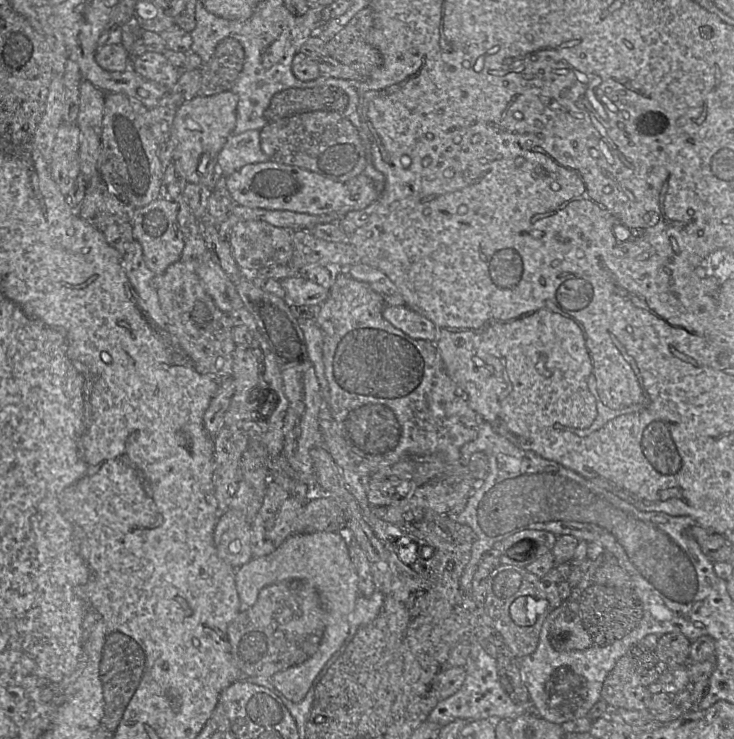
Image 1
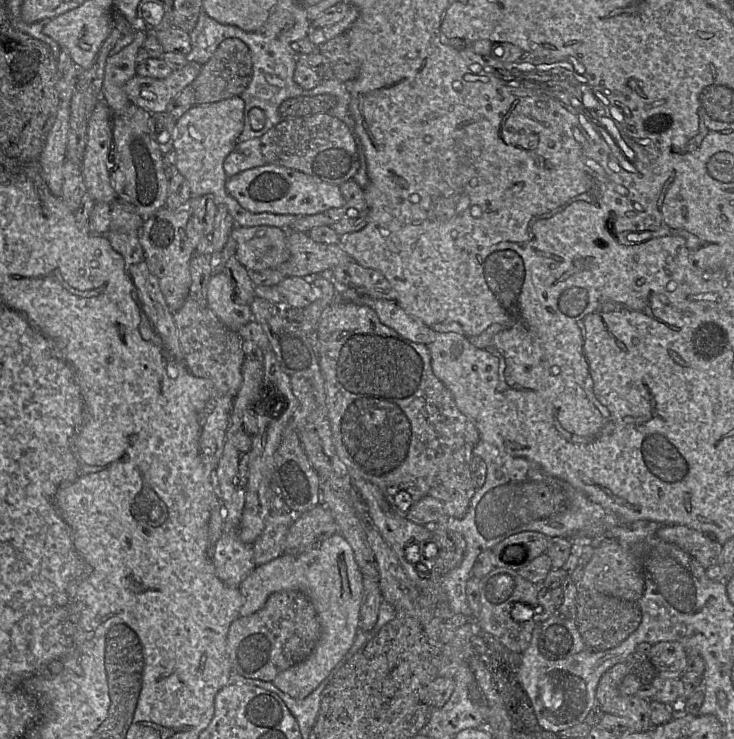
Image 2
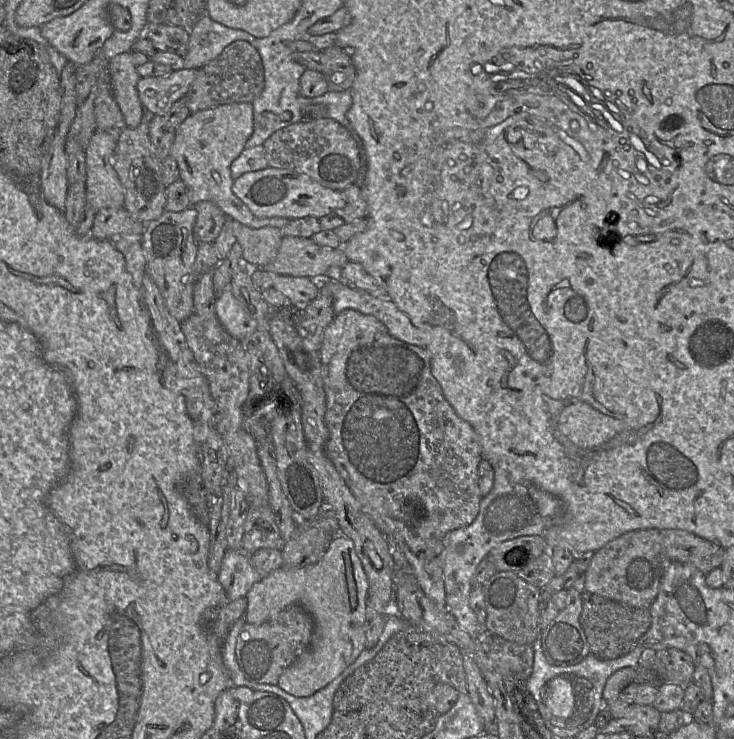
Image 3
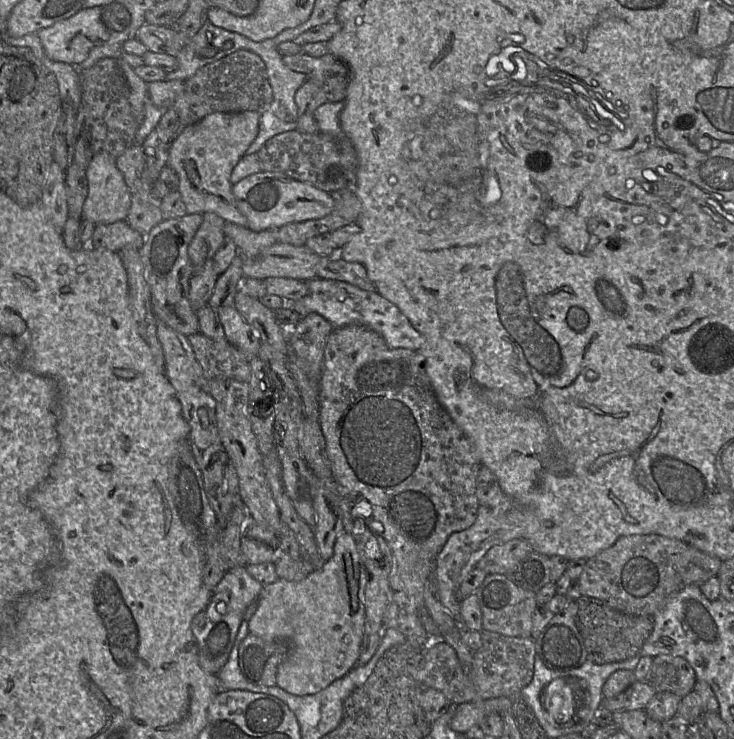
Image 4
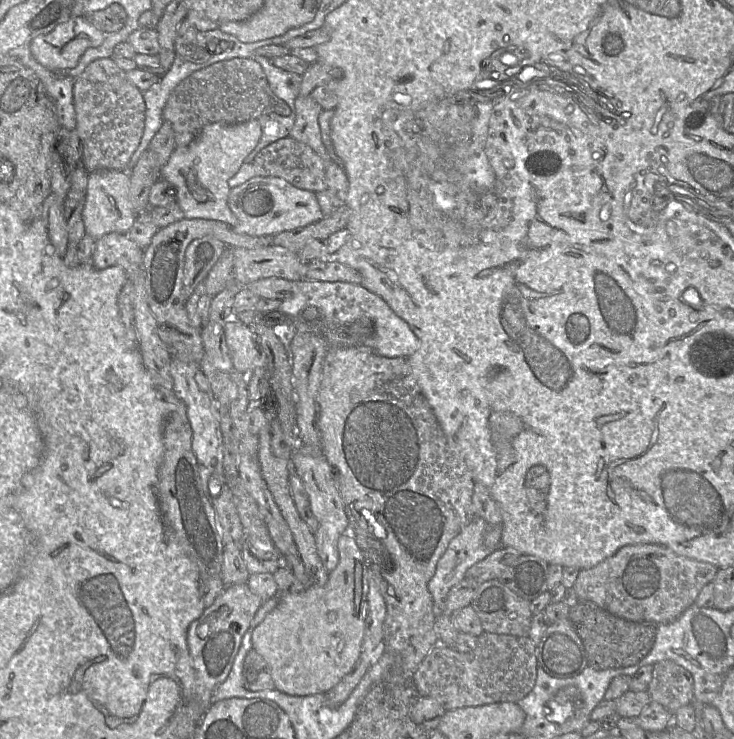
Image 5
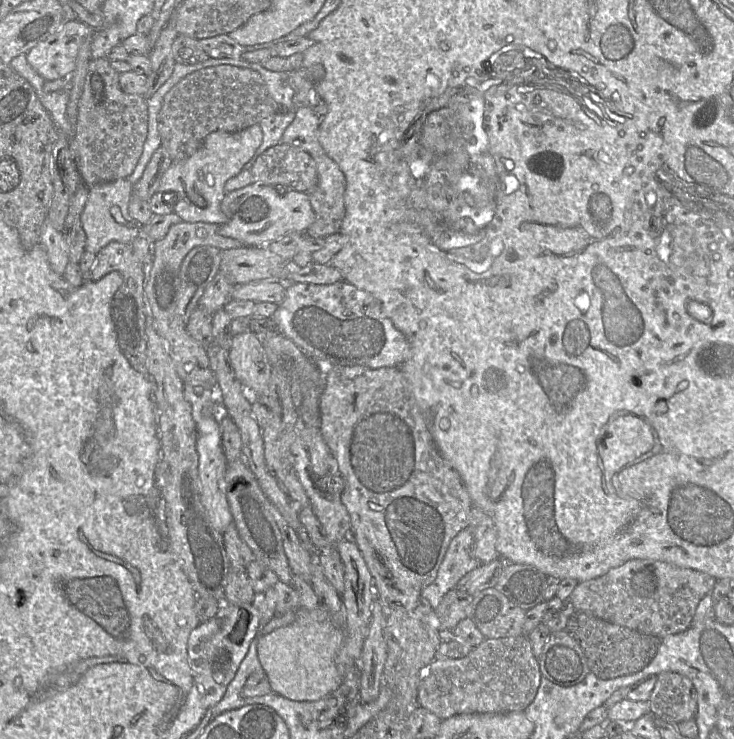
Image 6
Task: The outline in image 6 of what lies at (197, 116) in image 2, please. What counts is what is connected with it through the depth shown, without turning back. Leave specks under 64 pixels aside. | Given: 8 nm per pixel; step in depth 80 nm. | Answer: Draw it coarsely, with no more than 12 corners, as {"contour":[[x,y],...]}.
{"contour":[[259,124],[212,132],[158,191],[185,222],[225,224],[225,184],[262,141]]}

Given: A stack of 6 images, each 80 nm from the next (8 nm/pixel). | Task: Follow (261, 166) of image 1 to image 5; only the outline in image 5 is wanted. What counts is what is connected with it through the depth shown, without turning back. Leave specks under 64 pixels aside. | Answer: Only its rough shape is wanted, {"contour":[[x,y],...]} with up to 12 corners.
{"contour":[[280,177],[232,188],[234,232],[273,237],[324,218]]}

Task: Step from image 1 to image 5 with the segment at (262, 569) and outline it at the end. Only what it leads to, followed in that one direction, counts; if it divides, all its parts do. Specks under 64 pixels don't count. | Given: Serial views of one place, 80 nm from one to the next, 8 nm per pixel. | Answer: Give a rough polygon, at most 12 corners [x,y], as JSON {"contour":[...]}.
{"contour":[[356,540],[323,586],[278,594],[252,632],[275,689],[327,693],[360,659]]}

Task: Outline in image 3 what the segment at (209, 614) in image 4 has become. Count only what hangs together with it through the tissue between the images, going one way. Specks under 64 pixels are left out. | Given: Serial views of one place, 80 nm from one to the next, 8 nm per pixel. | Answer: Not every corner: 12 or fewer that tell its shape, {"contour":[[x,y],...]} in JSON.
{"contour":[[227,549],[217,579],[230,600],[261,579],[250,555]]}

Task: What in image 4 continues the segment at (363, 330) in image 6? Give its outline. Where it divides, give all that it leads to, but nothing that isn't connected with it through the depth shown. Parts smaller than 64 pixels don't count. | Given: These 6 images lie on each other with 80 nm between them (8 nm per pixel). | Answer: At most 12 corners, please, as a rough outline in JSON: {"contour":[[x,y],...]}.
{"contour":[[314,278],[286,302],[334,329],[369,328],[390,348],[418,351],[425,337],[377,291]]}

